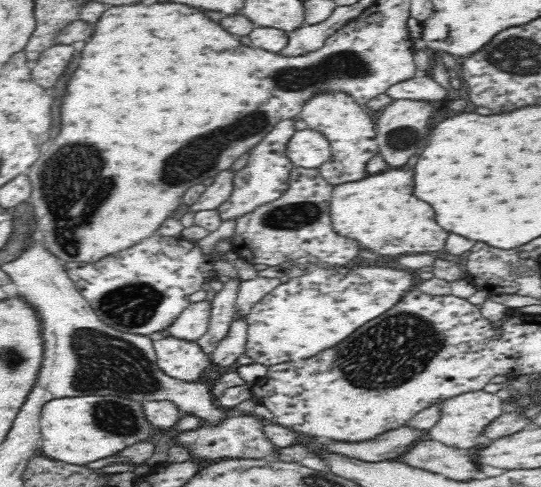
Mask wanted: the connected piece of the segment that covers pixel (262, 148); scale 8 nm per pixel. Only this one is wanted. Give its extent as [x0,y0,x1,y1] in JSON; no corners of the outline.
[218,117,298,219]

